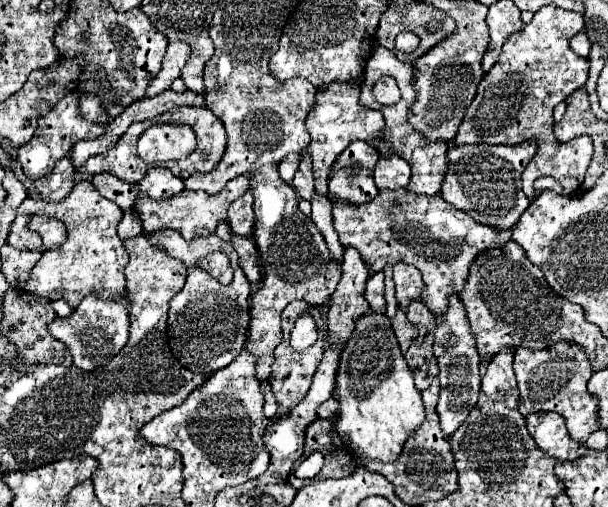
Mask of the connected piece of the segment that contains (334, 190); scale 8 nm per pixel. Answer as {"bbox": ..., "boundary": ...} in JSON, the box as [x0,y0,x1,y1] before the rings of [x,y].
{"bbox":[328,142,378,206],"boundary":[[[352,142],[334,160],[332,176],[328,178],[328,196],[340,202],[350,202],[354,206],[370,202],[370,198],[374,198],[378,192],[374,184],[378,156],[378,150],[374,150],[374,146],[367,142]]]}

